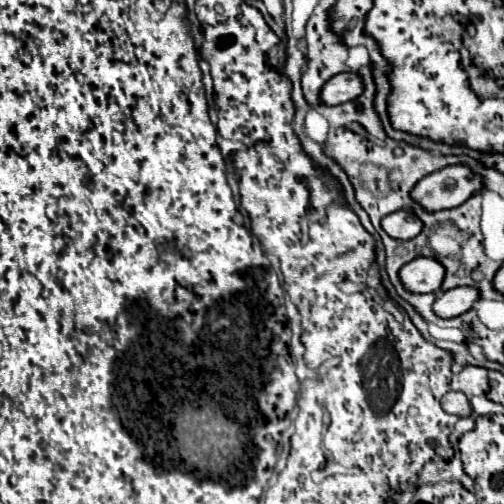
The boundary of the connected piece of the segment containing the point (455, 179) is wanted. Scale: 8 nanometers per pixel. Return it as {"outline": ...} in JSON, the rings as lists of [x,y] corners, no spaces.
{"outline":[[[454,164],[424,176],[412,190],[412,198],[426,206],[426,210],[434,212],[442,208],[456,208],[482,188],[484,178],[480,174],[472,172],[466,164]]]}

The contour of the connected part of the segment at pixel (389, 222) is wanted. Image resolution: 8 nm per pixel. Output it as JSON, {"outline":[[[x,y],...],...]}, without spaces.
{"outline":[[[396,210],[382,218],[382,228],[392,238],[408,240],[408,238],[414,238],[420,234],[420,230],[424,228],[424,222],[412,210]]]}

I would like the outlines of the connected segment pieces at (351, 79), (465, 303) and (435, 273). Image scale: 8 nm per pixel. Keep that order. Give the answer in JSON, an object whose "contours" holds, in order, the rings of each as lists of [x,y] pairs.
{"contours":[[[[342,72],[330,78],[322,88],[322,100],[330,106],[358,98],[364,92],[364,82],[358,72]]],[[[458,286],[438,296],[438,300],[434,302],[434,312],[440,318],[454,318],[468,312],[478,300],[480,292],[474,286]]],[[[414,258],[402,266],[400,280],[410,292],[436,292],[444,282],[444,266],[436,258]]]]}

